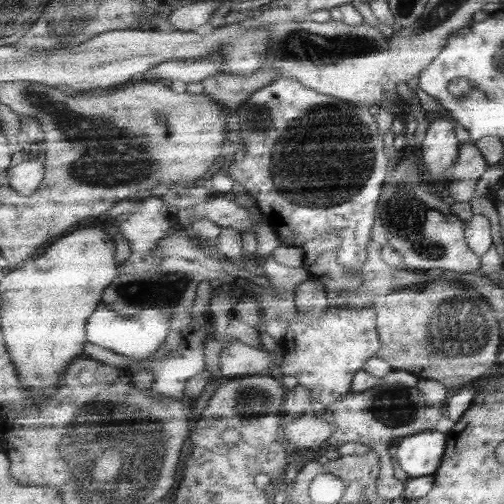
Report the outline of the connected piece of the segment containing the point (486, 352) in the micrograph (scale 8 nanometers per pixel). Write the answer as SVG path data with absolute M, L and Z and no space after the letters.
M443 272L443 276L433 278L427 286L403 290L397 294L381 296L375 300L375 312L379 316L379 338L383 342L377 358L389 362L395 370L411 372L419 378L431 378L441 382L447 390L461 390L467 384L475 384L479 378L485 378L487 370L495 366L499 356L499 316L491 310L491 304L483 294L469 290L461 282L461 274Z

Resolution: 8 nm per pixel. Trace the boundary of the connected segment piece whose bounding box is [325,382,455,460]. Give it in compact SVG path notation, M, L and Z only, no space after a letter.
M381 384L377 388L371 388L367 392L351 392L347 398L335 402L333 406L325 408L325 420L329 420L329 424L335 426L335 432L329 440L331 448L339 448L347 442L361 442L365 446L371 446L375 454L383 458L389 458L389 448L395 444L397 438L407 438L413 434L421 434L421 432L445 432L449 434L449 430L453 430L453 424L447 418L445 412L447 400L433 404L433 406L425 406L423 394L415 388L415 386L401 386L401 384Z

